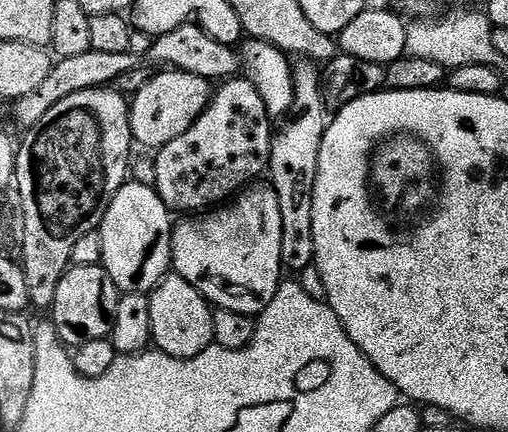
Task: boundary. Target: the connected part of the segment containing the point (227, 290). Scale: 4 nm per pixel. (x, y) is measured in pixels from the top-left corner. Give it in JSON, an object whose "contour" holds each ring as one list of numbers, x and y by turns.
{"contour":[[251,185,234,201,222,209,187,217,184,223,176,222,171,233,171,262,174,274,193,285,215,307,233,309,237,313,258,317,273,301,280,283,285,279,281,261,281,209,277,205,277,193,270,185]]}

